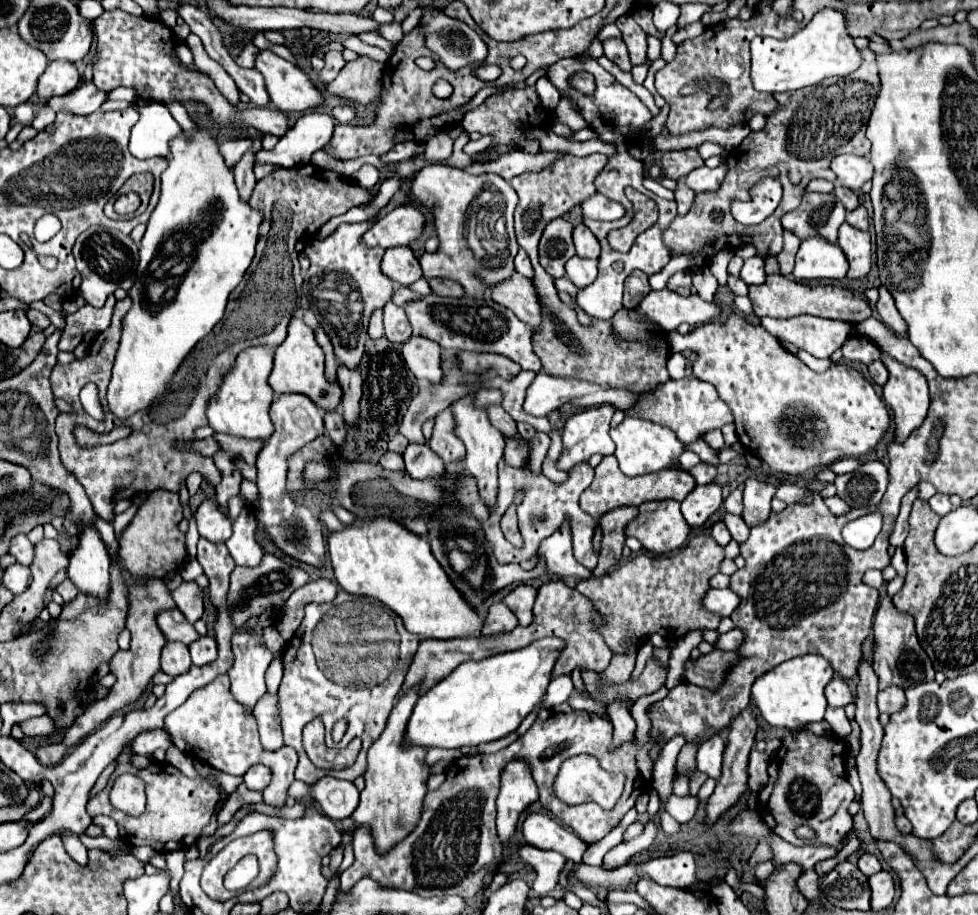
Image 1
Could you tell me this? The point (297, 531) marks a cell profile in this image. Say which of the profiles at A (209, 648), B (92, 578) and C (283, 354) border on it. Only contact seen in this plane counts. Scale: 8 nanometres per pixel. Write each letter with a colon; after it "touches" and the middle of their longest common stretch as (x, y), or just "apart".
A: apart
B: apart
C: touches (306, 396)

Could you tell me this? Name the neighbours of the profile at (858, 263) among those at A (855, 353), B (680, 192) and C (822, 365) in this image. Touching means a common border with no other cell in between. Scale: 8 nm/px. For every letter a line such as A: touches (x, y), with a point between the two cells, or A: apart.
A: apart
B: apart
C: apart

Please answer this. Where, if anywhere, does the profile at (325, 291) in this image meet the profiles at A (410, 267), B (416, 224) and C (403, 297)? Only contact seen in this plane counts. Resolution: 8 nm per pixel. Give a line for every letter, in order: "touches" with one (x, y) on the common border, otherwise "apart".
A: touches (383, 272)
B: touches (367, 244)
C: touches (393, 294)

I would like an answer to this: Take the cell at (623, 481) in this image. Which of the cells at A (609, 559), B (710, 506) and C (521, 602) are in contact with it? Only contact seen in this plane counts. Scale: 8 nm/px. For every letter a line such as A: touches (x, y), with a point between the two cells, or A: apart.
A: touches (616, 507)
B: touches (688, 493)
C: apart

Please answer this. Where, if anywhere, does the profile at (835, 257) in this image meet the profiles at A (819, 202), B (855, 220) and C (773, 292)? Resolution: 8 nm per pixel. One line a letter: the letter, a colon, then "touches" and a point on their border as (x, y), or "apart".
A: touches (821, 237)
B: apart
C: touches (795, 280)

